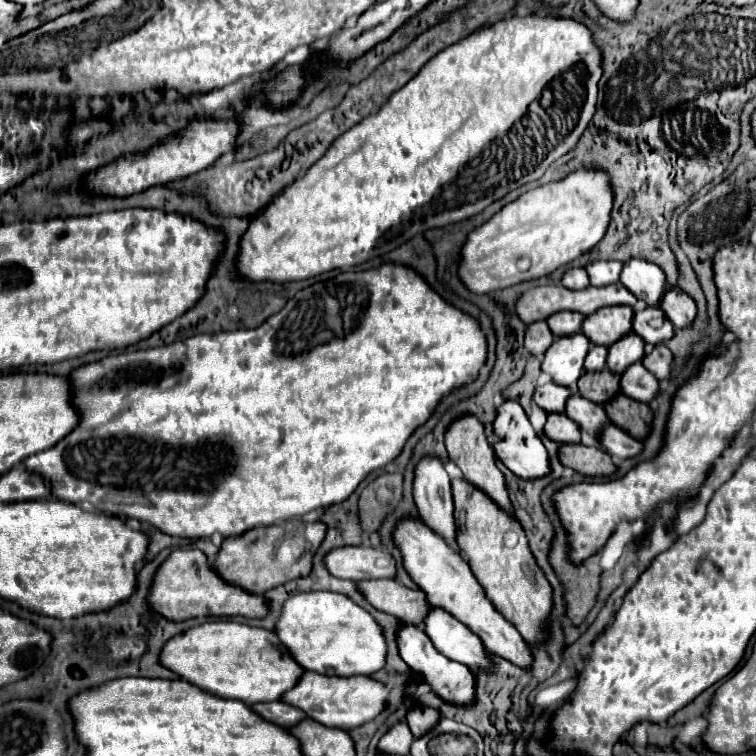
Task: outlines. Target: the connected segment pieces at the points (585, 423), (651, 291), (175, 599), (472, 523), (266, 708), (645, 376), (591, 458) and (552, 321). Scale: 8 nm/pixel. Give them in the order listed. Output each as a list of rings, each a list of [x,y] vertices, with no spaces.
[[[571,394],[565,406],[565,414],[575,420],[585,432],[589,432],[595,438],[595,432],[599,432],[609,418],[605,416],[605,410],[601,404],[595,404],[591,400],[585,400],[581,394]]]
[[[633,258],[623,266],[621,284],[625,284],[625,288],[629,288],[629,292],[633,292],[647,306],[657,306],[667,288],[663,270],[657,264],[639,258]]]
[[[177,550],[157,568],[151,592],[147,596],[149,608],[165,616],[167,620],[187,620],[195,616],[245,616],[263,618],[267,614],[263,596],[245,594],[245,590],[223,582],[207,562],[201,550]]]
[[[465,478],[451,480],[451,492],[457,524],[455,540],[461,556],[465,556],[477,580],[481,580],[489,600],[493,600],[495,608],[519,630],[523,640],[529,644],[544,642],[547,636],[545,614],[551,612],[551,586],[541,570],[537,570],[535,582],[525,576],[523,566],[533,566],[533,554],[529,552],[529,542],[521,524]]]
[[[267,702],[267,704],[253,704],[251,710],[255,714],[259,714],[263,720],[279,724],[281,728],[291,728],[293,724],[297,724],[299,720],[305,718],[305,714],[299,708],[293,708],[289,704],[281,704],[281,702]]]
[[[631,364],[623,374],[621,374],[621,392],[633,400],[639,402],[651,402],[659,390],[659,382],[653,374],[649,374],[643,364]]]
[[[561,444],[559,462],[583,476],[603,476],[603,474],[615,472],[615,464],[611,456],[599,446]]]
[[[557,312],[547,318],[547,324],[555,336],[567,336],[581,328],[583,318],[579,312]]]

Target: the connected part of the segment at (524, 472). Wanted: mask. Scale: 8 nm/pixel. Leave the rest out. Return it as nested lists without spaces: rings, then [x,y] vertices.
[[[505,400],[499,408],[497,408],[497,416],[493,420],[493,432],[499,436],[499,442],[493,446],[497,458],[519,478],[533,478],[533,476],[545,476],[549,474],[549,458],[547,458],[547,450],[541,442],[541,438],[537,436],[537,432],[533,430],[527,414],[523,412],[521,404],[517,404],[515,400]]]

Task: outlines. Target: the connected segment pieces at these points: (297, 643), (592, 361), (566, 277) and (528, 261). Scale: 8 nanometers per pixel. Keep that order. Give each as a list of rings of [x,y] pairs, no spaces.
[[[301,592],[289,596],[275,624],[279,642],[301,668],[325,676],[371,674],[385,666],[385,638],[373,616],[335,592]]]
[[[591,346],[587,356],[585,356],[585,370],[589,370],[589,372],[603,370],[605,368],[605,356],[607,356],[605,346]]]
[[[571,268],[563,274],[563,280],[561,284],[569,290],[581,290],[581,288],[587,288],[589,286],[589,276],[583,268]]]
[[[581,168],[569,172],[559,182],[547,182],[539,188],[521,194],[517,200],[505,204],[483,226],[471,230],[461,248],[457,276],[463,282],[463,286],[473,294],[489,294],[525,280],[541,278],[591,250],[605,236],[609,228],[611,208],[613,208],[613,188],[607,172],[603,172],[601,168]]]

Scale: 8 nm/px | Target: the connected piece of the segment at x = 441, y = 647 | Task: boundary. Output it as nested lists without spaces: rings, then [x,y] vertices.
[[[431,608],[423,618],[423,624],[425,634],[443,656],[469,668],[473,668],[473,664],[485,664],[485,646],[481,644],[479,636],[475,636],[465,624],[449,616],[449,612]]]

